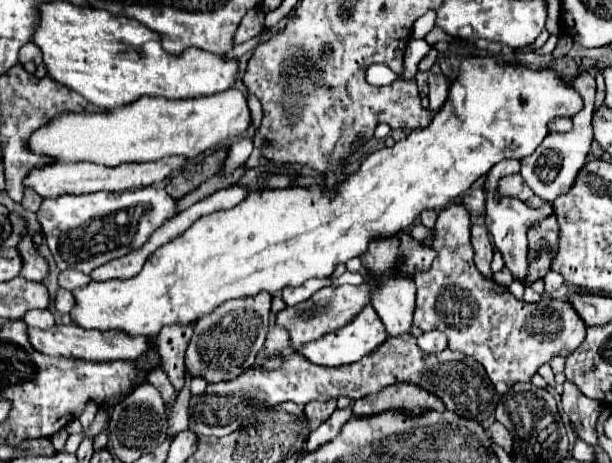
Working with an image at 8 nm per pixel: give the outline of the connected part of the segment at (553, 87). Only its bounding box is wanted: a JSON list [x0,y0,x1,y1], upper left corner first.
[70,55,582,337]

